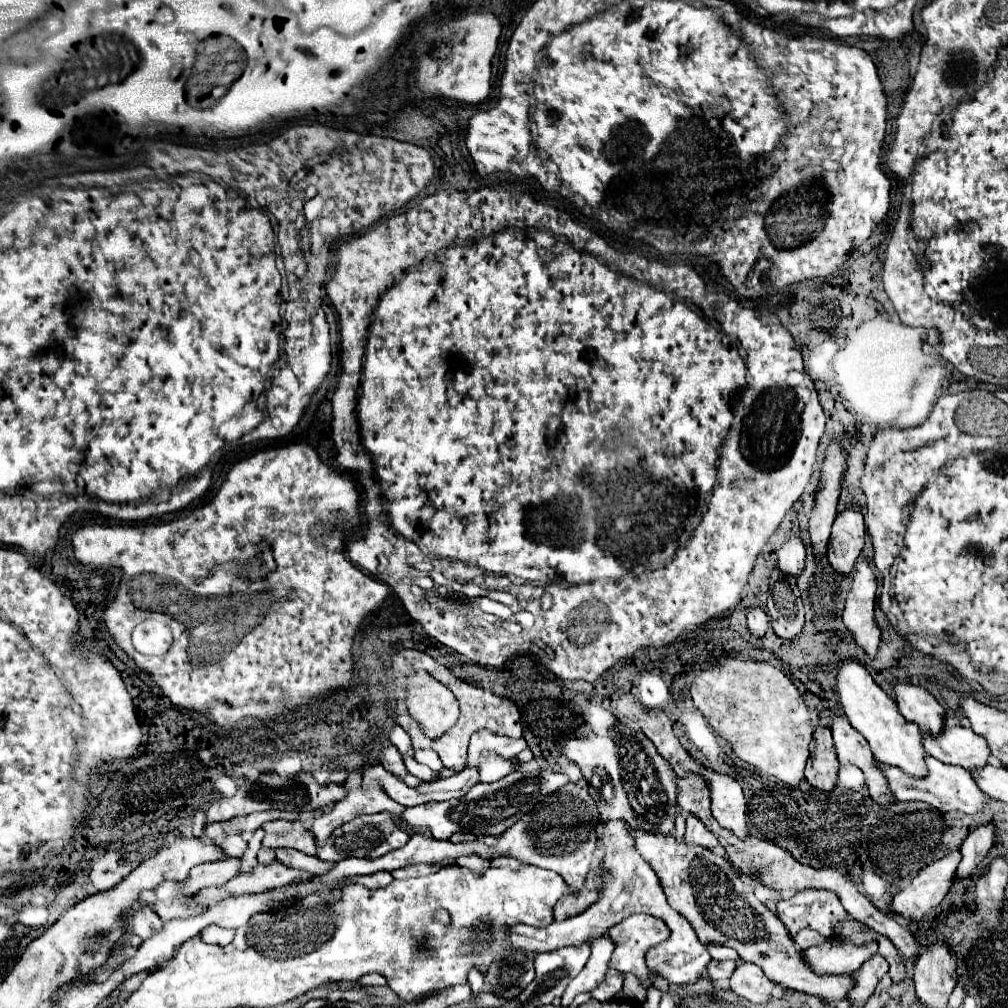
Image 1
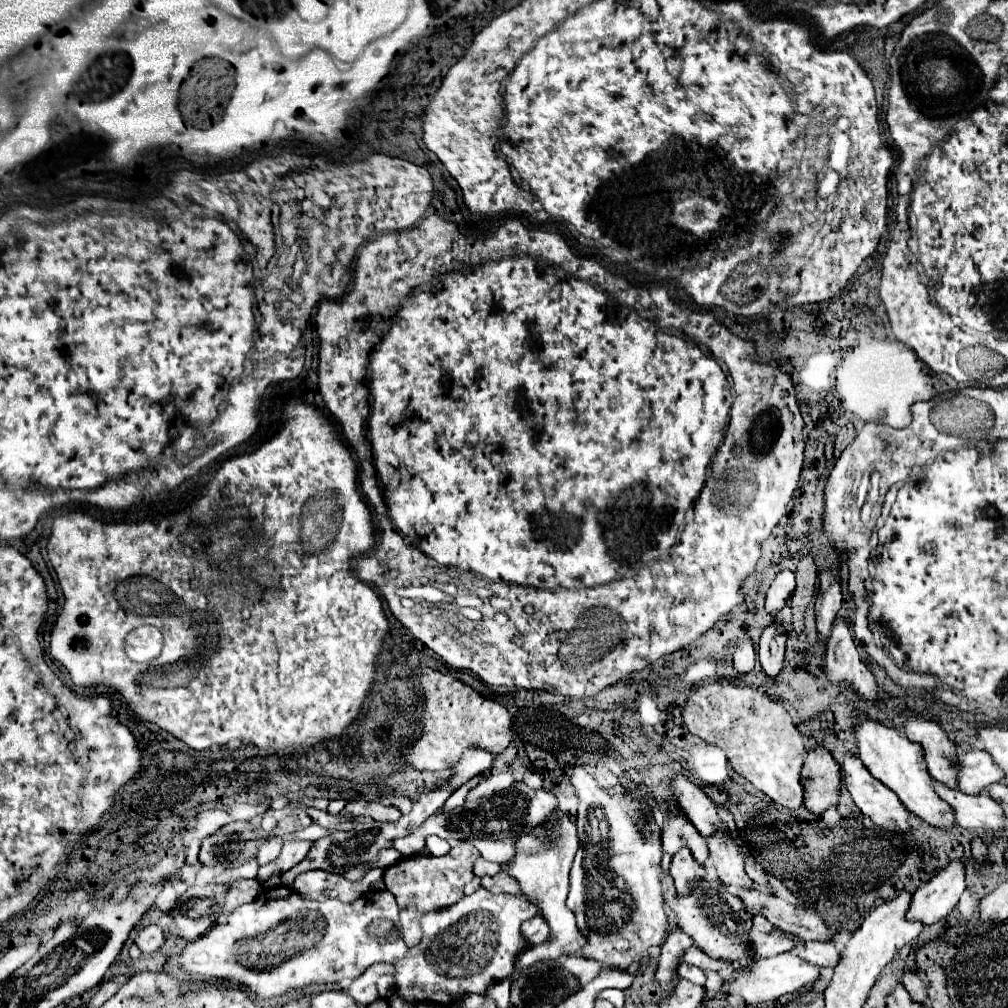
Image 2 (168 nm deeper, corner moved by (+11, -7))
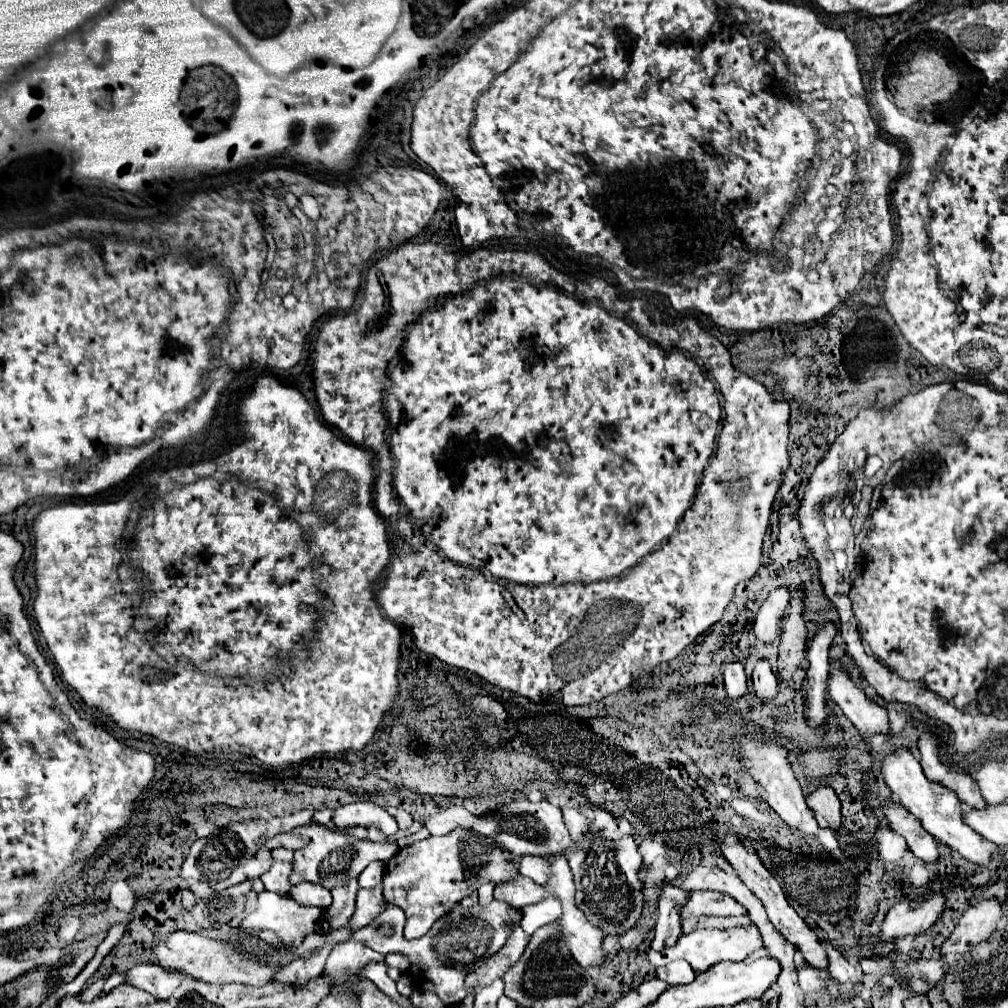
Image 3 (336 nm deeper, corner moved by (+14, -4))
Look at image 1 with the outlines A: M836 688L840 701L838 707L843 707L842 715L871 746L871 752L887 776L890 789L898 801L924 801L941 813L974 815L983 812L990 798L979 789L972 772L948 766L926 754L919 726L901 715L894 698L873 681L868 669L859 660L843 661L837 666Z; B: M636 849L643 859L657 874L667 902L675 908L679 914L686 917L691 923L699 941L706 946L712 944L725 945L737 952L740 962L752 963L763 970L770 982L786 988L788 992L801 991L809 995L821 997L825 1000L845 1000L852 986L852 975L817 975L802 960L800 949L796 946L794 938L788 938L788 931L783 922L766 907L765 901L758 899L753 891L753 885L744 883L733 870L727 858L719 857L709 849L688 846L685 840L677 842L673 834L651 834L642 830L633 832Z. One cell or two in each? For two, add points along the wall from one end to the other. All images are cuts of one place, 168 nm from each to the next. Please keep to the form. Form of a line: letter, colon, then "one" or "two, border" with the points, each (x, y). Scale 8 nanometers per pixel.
A: two, border (926, 754), (927, 775), (925, 777), (912, 776), (897, 766), (884, 763), (879, 765)
B: one

